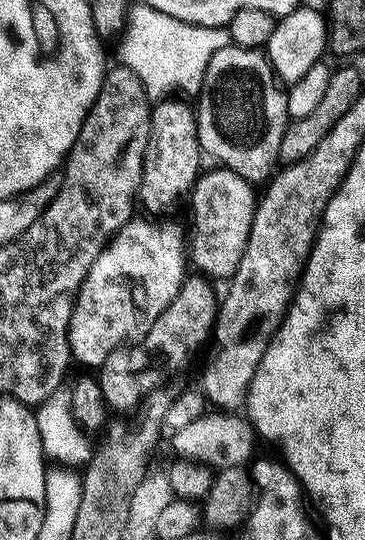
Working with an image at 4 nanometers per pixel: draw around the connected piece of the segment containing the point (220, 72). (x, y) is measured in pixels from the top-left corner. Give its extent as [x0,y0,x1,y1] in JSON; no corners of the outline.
[194,43,290,181]

